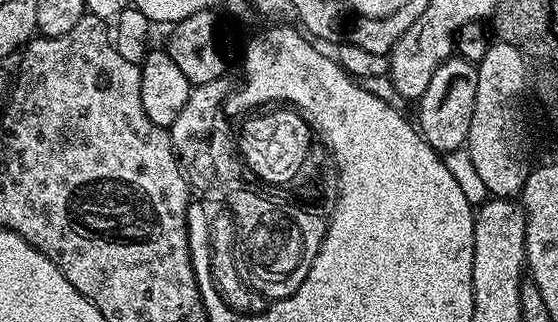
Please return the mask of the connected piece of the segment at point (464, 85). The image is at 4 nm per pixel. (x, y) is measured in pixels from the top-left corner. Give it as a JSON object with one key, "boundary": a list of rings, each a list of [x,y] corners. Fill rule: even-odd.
{"boundary":[[[453,55],[441,63],[438,71],[434,71],[430,83],[426,86],[426,91],[420,96],[418,128],[424,134],[425,143],[441,155],[453,153],[455,149],[465,144],[477,90],[476,68],[477,66],[466,58]]]}

